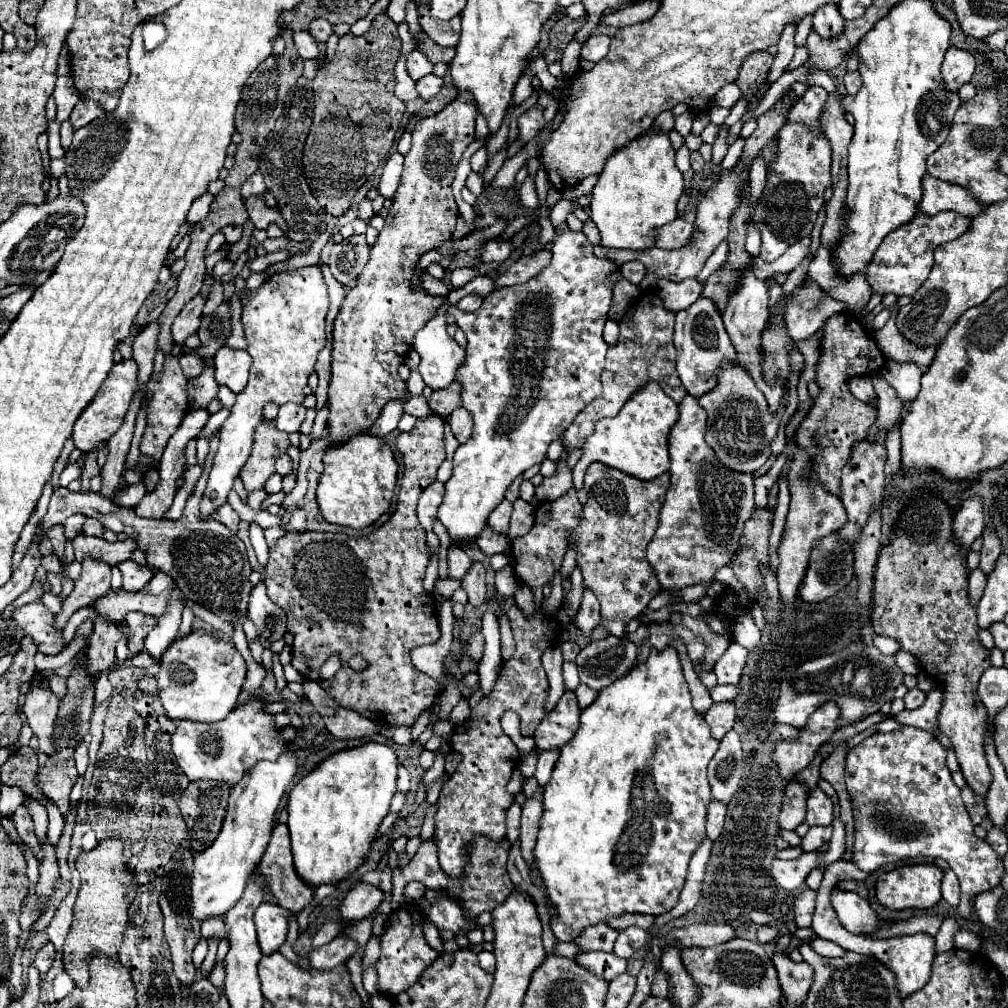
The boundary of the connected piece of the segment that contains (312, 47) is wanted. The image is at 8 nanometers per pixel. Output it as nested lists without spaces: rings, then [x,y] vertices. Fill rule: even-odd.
[[[299,31],[299,33],[293,33],[293,43],[295,43],[295,49],[297,53],[303,57],[303,59],[313,59],[319,55],[319,49],[313,41],[313,37],[305,31]]]

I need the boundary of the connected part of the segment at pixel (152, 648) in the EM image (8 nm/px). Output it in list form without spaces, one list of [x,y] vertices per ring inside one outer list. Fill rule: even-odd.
[[[175,589],[175,591],[171,593],[171,607],[169,607],[167,615],[163,615],[163,617],[159,619],[159,623],[155,625],[155,629],[151,629],[149,635],[145,637],[145,651],[147,651],[155,661],[161,659],[163,651],[165,651],[165,649],[169,647],[169,643],[177,637],[177,629],[179,629],[179,623],[181,623],[181,611],[183,611],[183,607],[181,607],[181,603],[179,603],[181,597],[183,597],[183,595],[181,595],[179,589]]]

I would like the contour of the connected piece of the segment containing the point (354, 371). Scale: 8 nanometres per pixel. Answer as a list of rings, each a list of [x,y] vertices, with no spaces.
[[[461,91],[453,101],[449,101],[439,113],[419,119],[413,129],[413,145],[405,155],[405,167],[401,175],[399,189],[393,197],[393,205],[385,217],[385,227],[379,233],[371,259],[365,265],[363,273],[357,277],[357,285],[345,297],[341,311],[333,323],[333,361],[331,361],[331,383],[329,383],[329,435],[331,445],[337,445],[357,433],[363,433],[377,419],[383,405],[391,399],[407,395],[405,381],[399,379],[397,367],[403,363],[403,357],[411,349],[411,339],[417,329],[421,329],[435,307],[441,305],[441,297],[415,295],[411,291],[411,277],[417,267],[417,255],[423,255],[435,249],[439,243],[451,237],[457,221],[457,205],[451,193],[451,181],[455,177],[457,163],[475,139],[475,117],[477,103],[469,91]]]

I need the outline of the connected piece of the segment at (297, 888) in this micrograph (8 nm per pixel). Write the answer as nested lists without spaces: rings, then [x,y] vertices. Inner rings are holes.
[[[285,825],[273,829],[269,847],[259,863],[259,871],[273,895],[277,895],[277,903],[281,907],[297,913],[311,901],[313,889],[295,871],[289,829]]]

